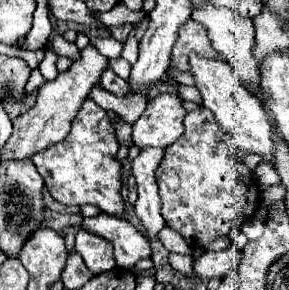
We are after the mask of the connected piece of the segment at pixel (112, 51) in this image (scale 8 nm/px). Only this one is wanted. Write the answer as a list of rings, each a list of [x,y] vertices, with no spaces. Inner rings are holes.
[[[87,34],[87,36],[89,36],[89,44],[95,46],[97,52],[101,52],[105,58],[109,58],[109,60],[119,58],[119,54],[123,50],[121,42],[117,42],[115,38],[101,38],[101,36],[91,36],[91,34]]]

